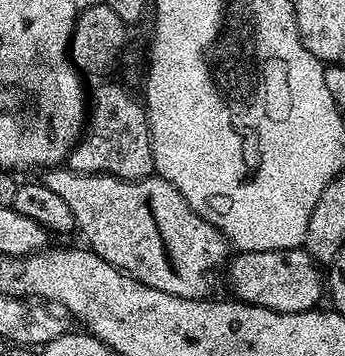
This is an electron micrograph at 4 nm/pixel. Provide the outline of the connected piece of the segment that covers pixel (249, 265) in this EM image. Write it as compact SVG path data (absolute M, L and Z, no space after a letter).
M305 248L270 250L269 252L236 253L230 259L231 290L240 302L269 308L273 312L305 312L314 310L325 298L325 274L320 263Z

